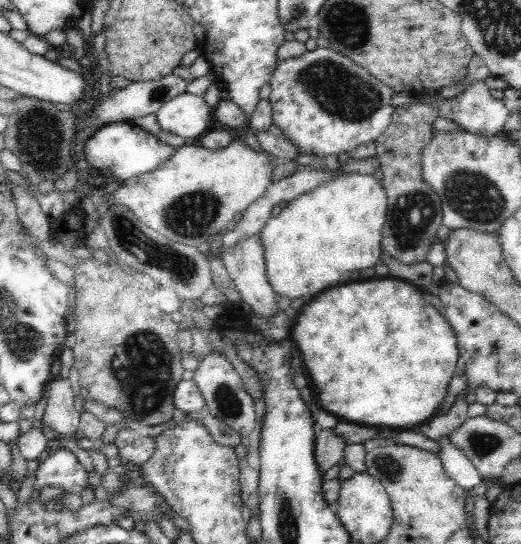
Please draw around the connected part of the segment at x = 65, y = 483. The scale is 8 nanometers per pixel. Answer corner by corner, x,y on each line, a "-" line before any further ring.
57,449
51,451
49,456
40,462
38,469
34,472
33,488
37,489
37,492
45,486
62,488
62,493
57,496
57,499
61,499
62,494
65,496
71,492
80,495
82,490
89,487
87,474
80,460
72,452

